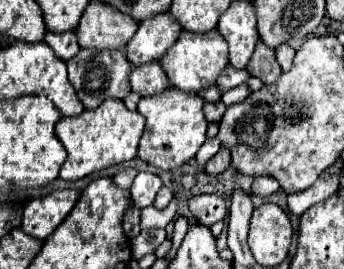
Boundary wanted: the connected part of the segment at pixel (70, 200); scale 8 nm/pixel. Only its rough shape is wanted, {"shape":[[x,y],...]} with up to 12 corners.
{"shape":[[56,190],[24,206],[22,230],[46,240],[80,192]]}

